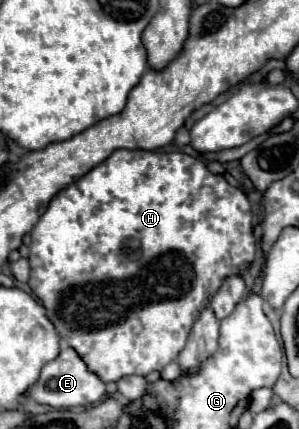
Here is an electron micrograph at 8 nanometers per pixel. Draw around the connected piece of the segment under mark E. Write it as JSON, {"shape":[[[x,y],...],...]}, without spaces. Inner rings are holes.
{"shape":[[[63,347],[61,355],[53,363],[47,363],[41,369],[37,387],[33,387],[33,391],[29,391],[29,397],[35,399],[37,403],[43,403],[43,405],[49,405],[55,409],[77,407],[77,405],[81,405],[81,407],[97,405],[105,397],[105,383],[101,381],[101,377],[97,373],[87,369],[83,359],[71,347]]]}

